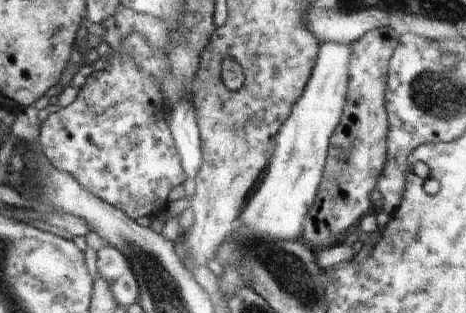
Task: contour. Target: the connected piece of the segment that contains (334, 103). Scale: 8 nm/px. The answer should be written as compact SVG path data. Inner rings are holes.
M325 41L319 47L310 79L290 116L280 126L267 169L235 224L240 226L237 235L241 239L301 240L302 222L316 198L330 136L340 123L345 108L350 60L350 45Z

